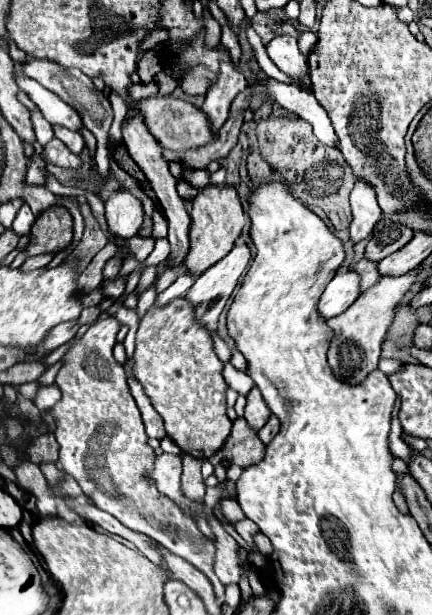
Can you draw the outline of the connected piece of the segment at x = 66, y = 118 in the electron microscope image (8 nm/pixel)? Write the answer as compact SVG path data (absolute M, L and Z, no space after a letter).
M17 76L17 84L23 92L29 94L29 98L39 106L45 120L49 120L55 126L65 126L69 130L81 132L83 120L77 114L77 110L63 100L59 100L57 94L45 90L45 86L37 84L37 80L29 80L27 76Z

